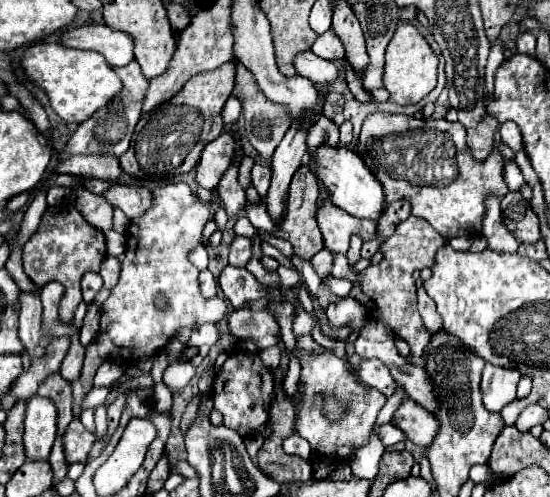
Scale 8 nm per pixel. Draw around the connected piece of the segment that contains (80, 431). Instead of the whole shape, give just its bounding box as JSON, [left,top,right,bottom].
[63,419,95,463]

